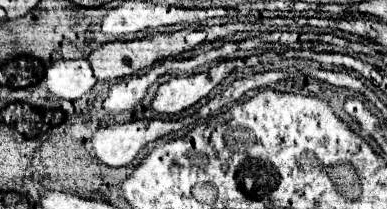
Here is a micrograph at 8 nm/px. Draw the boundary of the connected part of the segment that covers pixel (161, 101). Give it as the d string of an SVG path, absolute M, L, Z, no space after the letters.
M223 59L211 67L209 75L195 73L185 77L171 77L169 81L159 85L151 101L151 109L165 115L179 113L203 99L225 77L225 73L231 71L235 71L235 59Z

